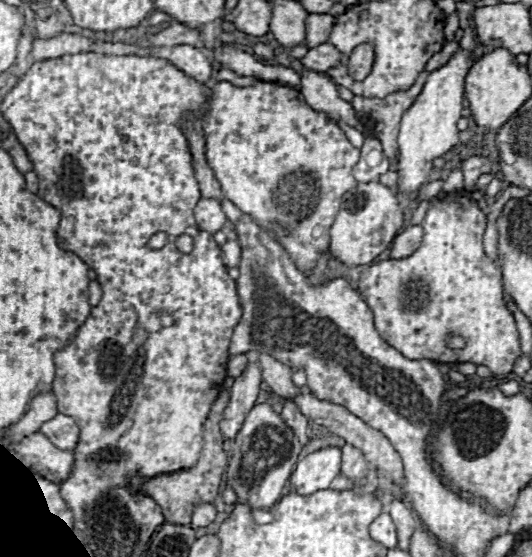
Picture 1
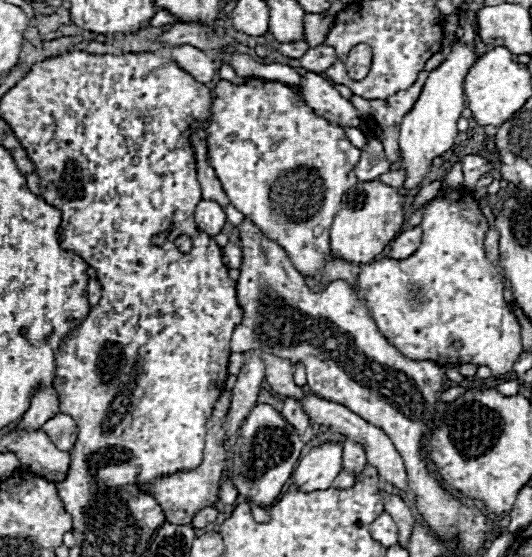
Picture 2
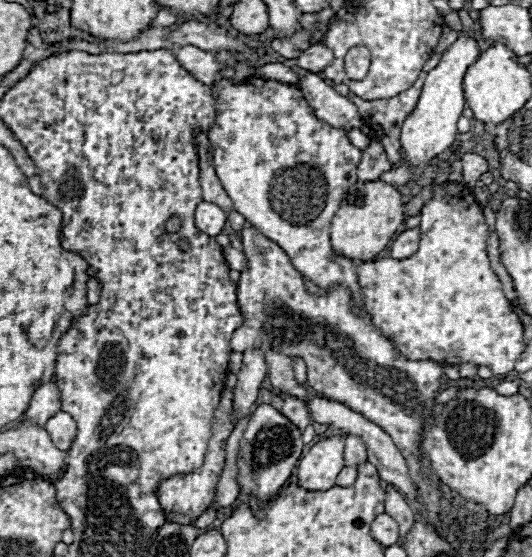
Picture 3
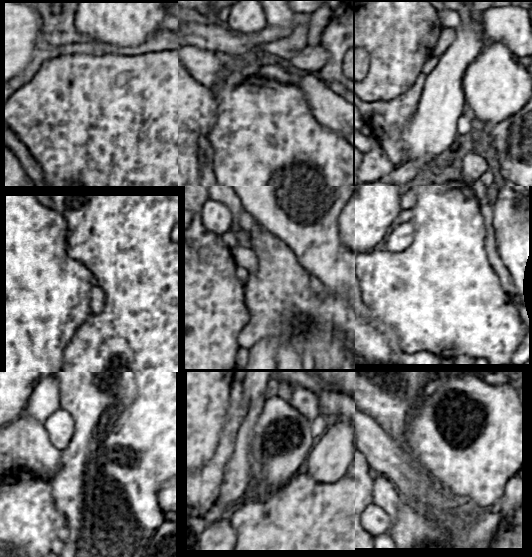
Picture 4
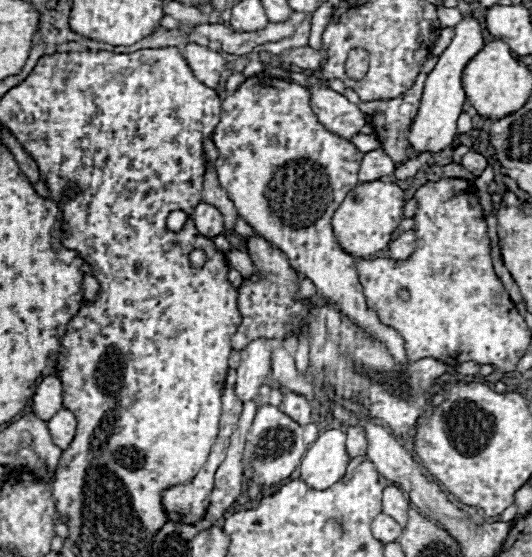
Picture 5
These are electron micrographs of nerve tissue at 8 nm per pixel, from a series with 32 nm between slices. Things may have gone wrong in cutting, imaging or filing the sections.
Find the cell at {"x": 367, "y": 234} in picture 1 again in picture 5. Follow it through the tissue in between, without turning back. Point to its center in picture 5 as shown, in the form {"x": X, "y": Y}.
{"x": 364, "y": 225}

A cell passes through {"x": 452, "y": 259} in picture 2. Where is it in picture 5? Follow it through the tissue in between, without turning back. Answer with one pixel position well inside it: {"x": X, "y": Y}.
{"x": 457, "y": 310}

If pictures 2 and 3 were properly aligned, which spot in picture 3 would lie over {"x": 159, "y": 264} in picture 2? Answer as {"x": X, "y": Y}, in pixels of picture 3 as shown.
{"x": 159, "y": 264}

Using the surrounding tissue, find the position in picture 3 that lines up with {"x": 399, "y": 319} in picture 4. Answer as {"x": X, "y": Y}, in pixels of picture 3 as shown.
{"x": 403, "y": 326}

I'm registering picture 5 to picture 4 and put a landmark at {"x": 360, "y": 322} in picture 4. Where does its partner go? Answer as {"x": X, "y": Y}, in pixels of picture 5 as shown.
{"x": 364, "y": 329}

